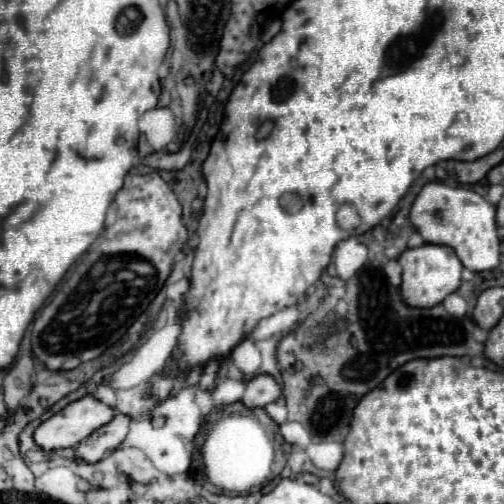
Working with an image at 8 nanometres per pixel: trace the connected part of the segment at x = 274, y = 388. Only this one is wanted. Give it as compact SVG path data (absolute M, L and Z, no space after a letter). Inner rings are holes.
M259 374L247 382L247 390L243 394L243 404L247 408L263 408L269 402L275 402L281 396L279 384L269 374Z

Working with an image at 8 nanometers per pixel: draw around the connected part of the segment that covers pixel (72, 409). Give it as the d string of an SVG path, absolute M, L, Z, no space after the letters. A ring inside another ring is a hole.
M83 396L41 422L33 432L33 440L45 452L75 448L79 440L85 440L95 428L105 426L111 418L113 410L109 406L93 396Z

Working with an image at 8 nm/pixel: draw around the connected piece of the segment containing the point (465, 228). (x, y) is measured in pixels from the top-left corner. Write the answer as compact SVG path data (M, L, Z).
M429 182L417 194L411 212L411 224L423 236L425 244L441 244L455 250L461 264L471 272L491 270L499 264L499 236L495 224L495 206L469 188Z

